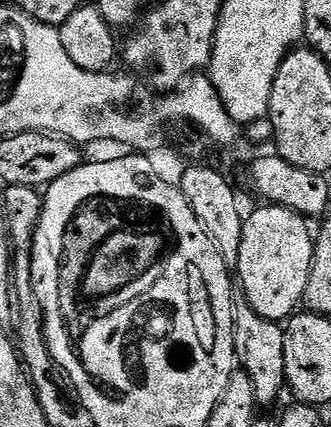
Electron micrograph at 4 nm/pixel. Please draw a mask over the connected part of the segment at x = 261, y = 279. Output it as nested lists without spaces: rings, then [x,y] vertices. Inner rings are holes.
[[[260,206],[257,212],[247,213],[242,230],[242,246],[234,262],[234,272],[238,277],[238,288],[243,299],[262,318],[284,322],[301,307],[306,282],[310,278],[310,266],[314,258],[314,232],[308,229],[309,221],[289,208]]]

